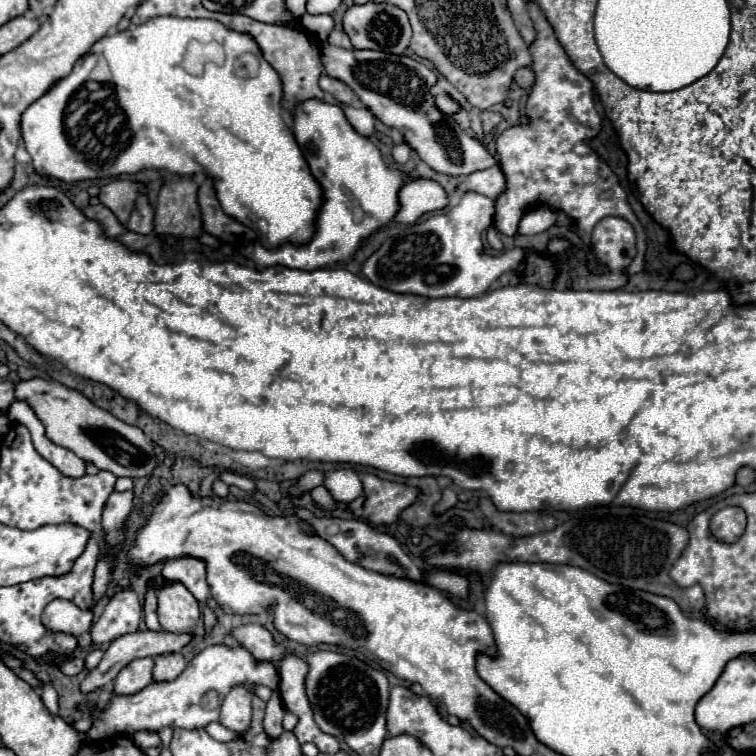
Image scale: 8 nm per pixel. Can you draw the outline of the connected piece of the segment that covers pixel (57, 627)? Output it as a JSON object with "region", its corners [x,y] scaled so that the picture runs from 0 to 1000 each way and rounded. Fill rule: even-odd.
{"region":[[[69,794],[56,812],[56,823],[61,831],[71,836],[93,836],[93,839],[111,839],[122,831],[124,812],[122,807],[106,807],[93,794]]]}

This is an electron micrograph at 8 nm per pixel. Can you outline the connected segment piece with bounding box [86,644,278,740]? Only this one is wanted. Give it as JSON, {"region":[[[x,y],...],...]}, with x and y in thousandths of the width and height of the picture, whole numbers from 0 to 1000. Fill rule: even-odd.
{"region":[[[296,852],[275,854],[267,862],[262,862],[254,876],[246,881],[246,886],[225,899],[225,902],[201,902],[190,913],[180,918],[153,918],[148,921],[146,931],[124,942],[122,963],[114,968],[119,979],[132,979],[143,974],[177,974],[185,966],[212,966],[217,960],[225,963],[246,963],[246,966],[265,966],[272,963],[278,955],[291,952],[291,931],[296,921],[304,915],[304,910],[315,905],[349,905],[360,913],[368,910],[368,884],[347,876],[336,878],[336,868],[315,857],[302,857]]]}

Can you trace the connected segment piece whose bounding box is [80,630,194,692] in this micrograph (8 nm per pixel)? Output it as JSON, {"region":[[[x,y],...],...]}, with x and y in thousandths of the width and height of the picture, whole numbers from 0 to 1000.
{"region":[[[183,833],[183,836],[177,836],[177,839],[164,839],[164,841],[159,841],[159,844],[153,844],[151,849],[146,849],[146,854],[140,857],[140,862],[138,862],[138,870],[135,870],[135,876],[114,894],[114,899],[108,902],[108,915],[122,915],[122,913],[127,913],[127,910],[135,910],[135,907],[140,907],[143,902],[148,902],[153,894],[156,894],[156,889],[167,881],[167,878],[172,878],[175,873],[180,873],[180,870],[190,870],[190,868],[209,868],[209,865],[220,865],[220,862],[238,862],[243,854],[249,854],[251,849],[257,847],[257,839],[251,839],[251,836],[243,836],[243,839],[230,839],[230,836],[220,836],[220,833],[209,833],[209,836],[204,836],[204,833]]]}

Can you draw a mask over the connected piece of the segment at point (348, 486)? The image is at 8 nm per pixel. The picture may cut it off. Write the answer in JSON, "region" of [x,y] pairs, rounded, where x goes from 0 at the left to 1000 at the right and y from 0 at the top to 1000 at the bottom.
{"region":[[[447,619],[431,624],[429,643],[434,646],[434,651],[444,664],[455,667],[471,661],[479,653],[479,638],[466,619]]]}

